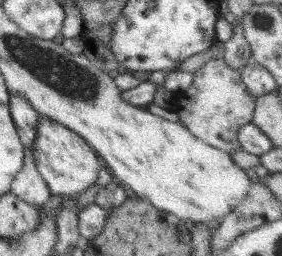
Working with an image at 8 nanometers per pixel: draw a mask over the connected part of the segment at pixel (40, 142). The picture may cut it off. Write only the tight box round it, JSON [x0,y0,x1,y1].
[32,116,103,198]

